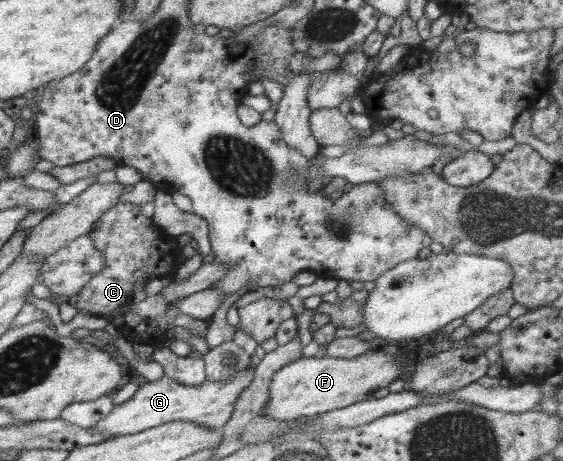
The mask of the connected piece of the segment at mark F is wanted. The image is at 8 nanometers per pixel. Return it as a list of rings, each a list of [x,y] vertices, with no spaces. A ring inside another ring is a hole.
[[[383,350],[367,351],[351,359],[327,355],[301,357],[272,375],[266,413],[261,417],[281,421],[298,420],[344,408],[366,400],[381,387],[397,381],[404,371],[407,371],[407,365],[400,360],[399,353],[393,356]]]

